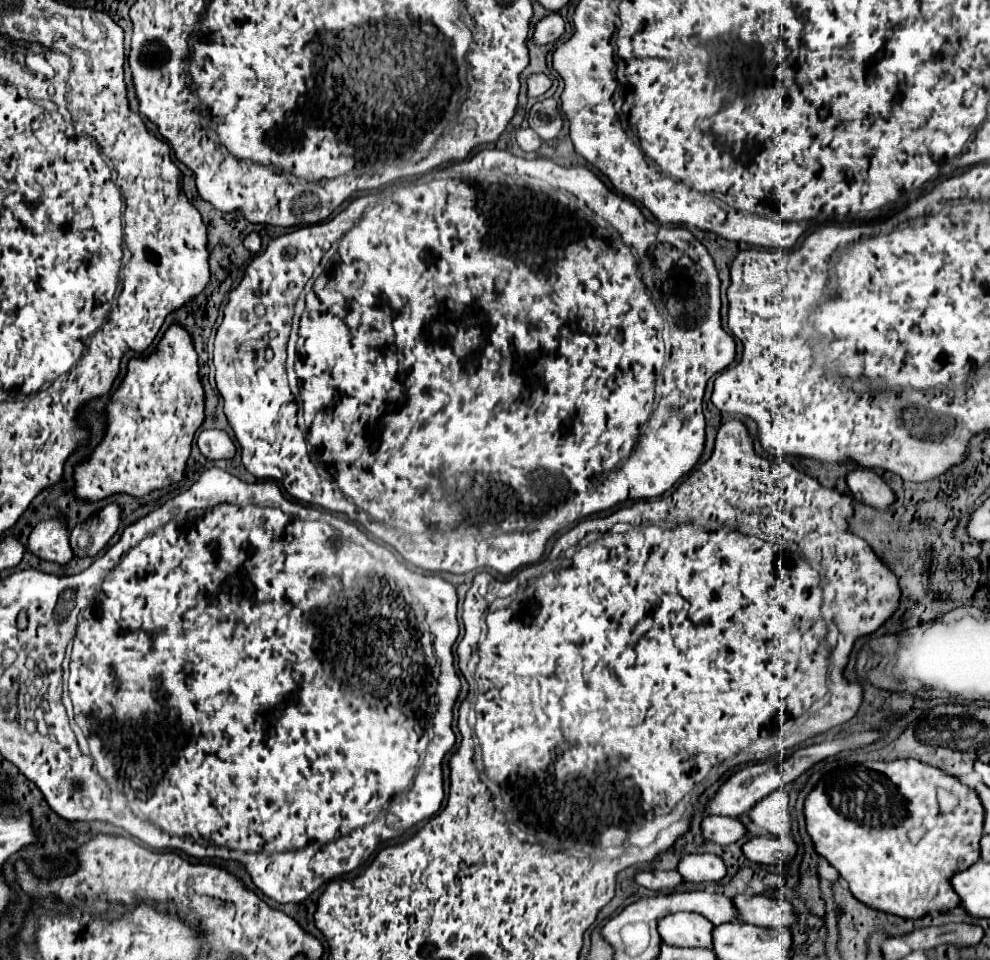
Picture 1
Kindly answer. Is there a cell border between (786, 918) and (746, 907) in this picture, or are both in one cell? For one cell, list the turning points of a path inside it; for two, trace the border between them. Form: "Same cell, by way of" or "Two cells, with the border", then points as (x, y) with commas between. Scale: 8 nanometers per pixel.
Same cell, by way of (764, 918)

